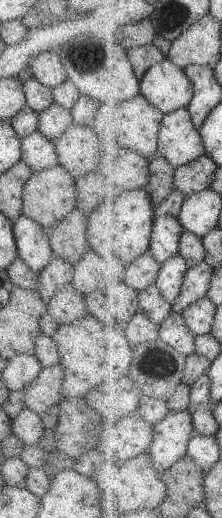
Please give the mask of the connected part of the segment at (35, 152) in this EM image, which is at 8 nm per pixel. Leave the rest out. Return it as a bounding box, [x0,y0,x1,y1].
[19,130,57,171]

